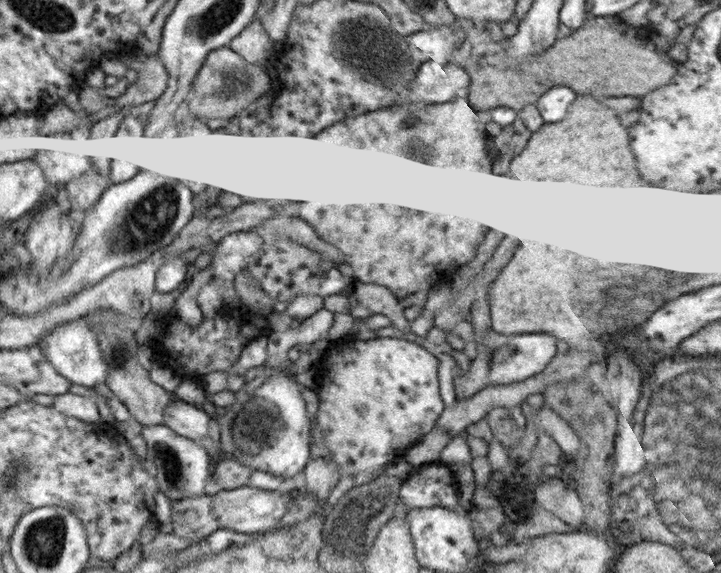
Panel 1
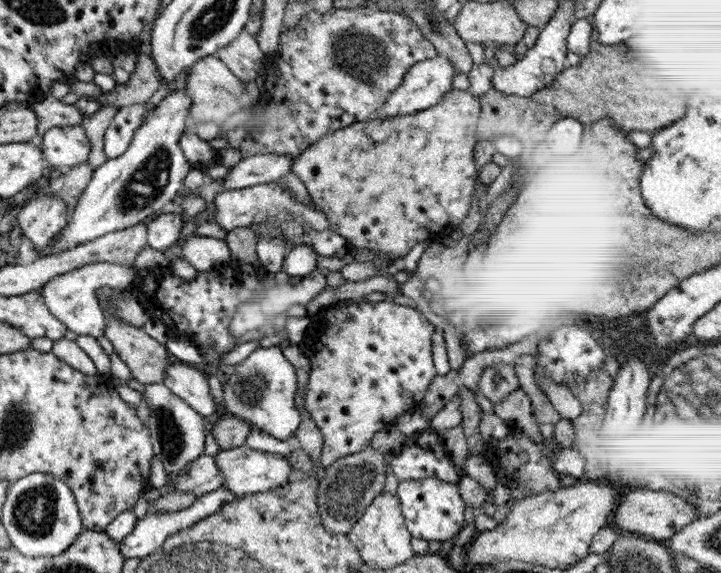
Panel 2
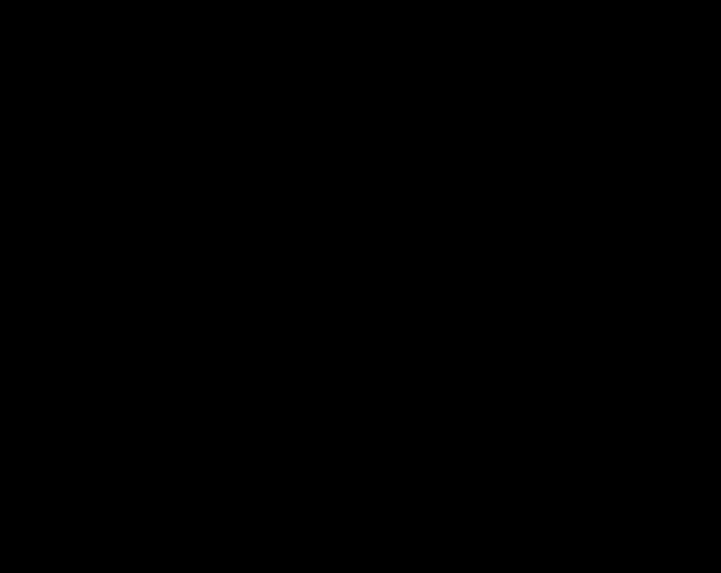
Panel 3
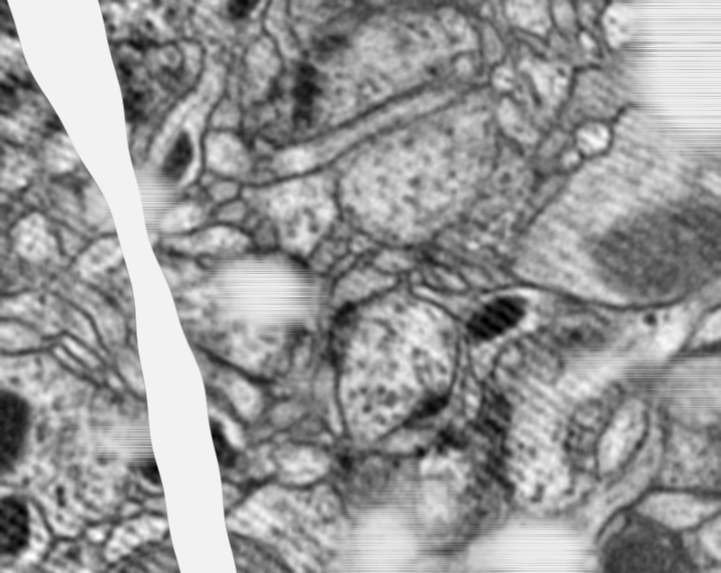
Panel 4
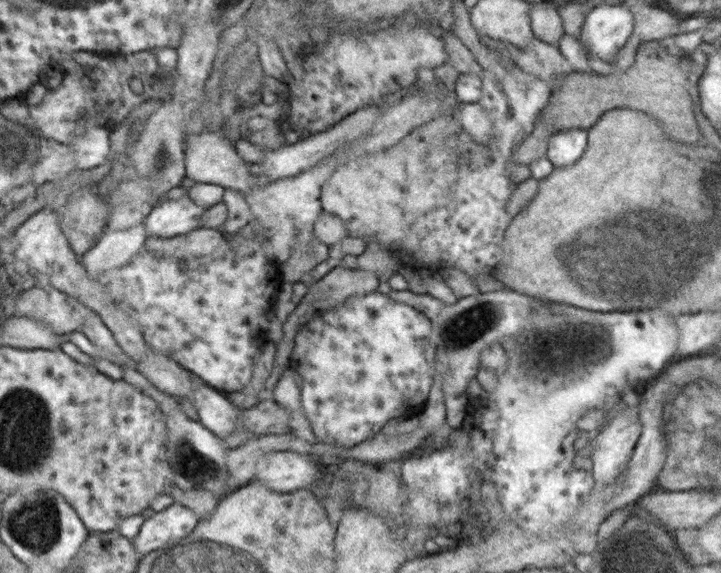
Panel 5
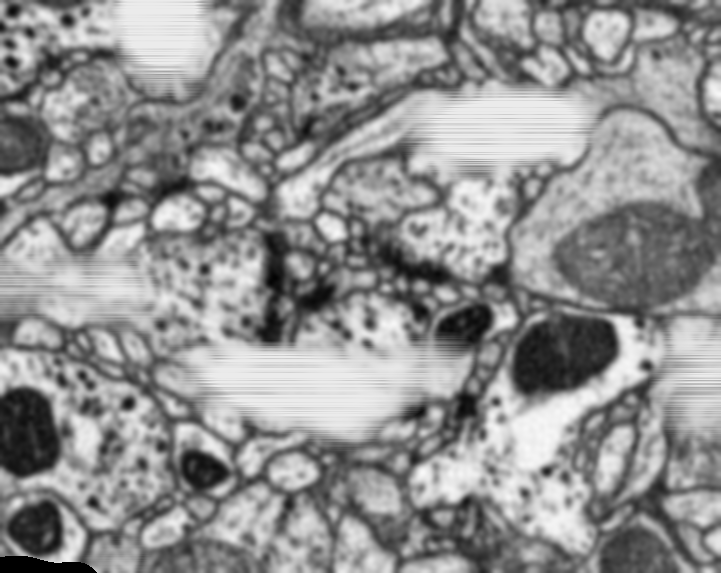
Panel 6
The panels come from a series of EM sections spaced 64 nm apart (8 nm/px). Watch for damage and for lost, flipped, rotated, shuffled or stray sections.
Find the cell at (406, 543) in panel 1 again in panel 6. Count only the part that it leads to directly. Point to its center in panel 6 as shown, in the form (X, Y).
(360, 564)

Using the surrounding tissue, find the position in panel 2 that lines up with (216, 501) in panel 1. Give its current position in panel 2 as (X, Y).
(209, 462)

